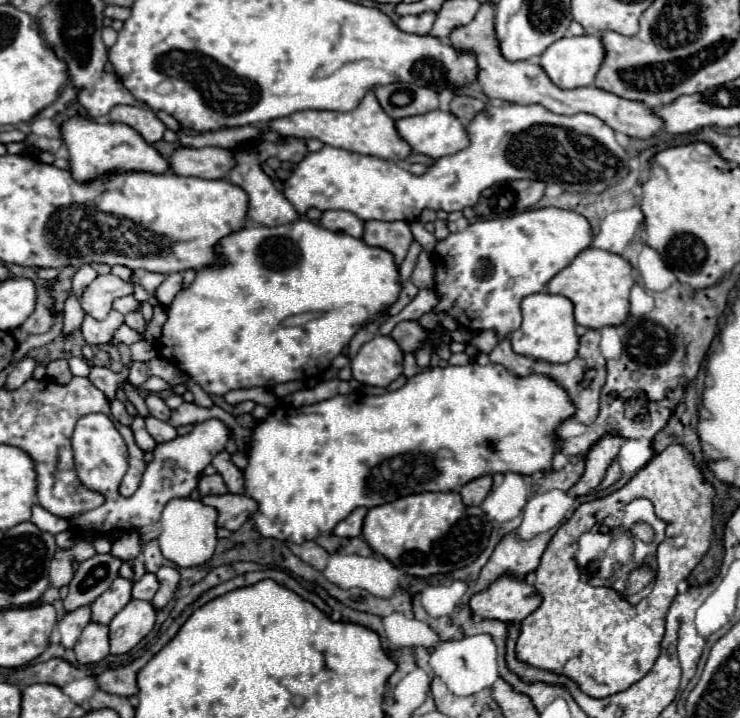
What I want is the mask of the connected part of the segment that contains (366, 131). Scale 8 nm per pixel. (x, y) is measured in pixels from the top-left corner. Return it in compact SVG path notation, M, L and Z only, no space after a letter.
M367 92L359 106L353 112L295 112L283 118L275 118L267 124L271 130L275 130L281 136L295 136L295 138L315 138L323 144L343 148L357 154L369 154L385 160L403 160L411 154L411 148L407 142L403 142L395 130L395 122L379 108L379 102L375 100L373 92Z

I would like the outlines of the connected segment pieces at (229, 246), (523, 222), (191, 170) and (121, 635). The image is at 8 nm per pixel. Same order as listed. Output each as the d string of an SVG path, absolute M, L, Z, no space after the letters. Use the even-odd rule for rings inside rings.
M303 218L273 228L247 226L215 244L215 262L197 270L193 284L183 288L167 306L167 322L155 344L165 360L179 364L179 370L211 396L239 388L273 388L281 382L321 376L349 344L353 330L393 306L399 290L399 270L393 256L383 248L365 246L359 238L331 232ZM321 310L331 314L321 314L303 326L275 326L289 316Z
M541 208L527 210L509 218L493 218L493 220L477 220L469 224L461 232L449 234L445 240L439 240L433 250L433 280L435 294L439 296L435 314L451 316L459 322L461 328L469 330L493 330L499 340L505 340L511 332L521 326L521 310L519 302L535 292L541 292L545 284L561 272L571 260L591 244L591 226L589 222L571 210L561 208Z
M177 148L169 158L169 168L179 176L225 178L233 166L233 154L225 148Z
M131 600L109 624L111 654L125 654L137 646L155 624L155 608L145 600Z

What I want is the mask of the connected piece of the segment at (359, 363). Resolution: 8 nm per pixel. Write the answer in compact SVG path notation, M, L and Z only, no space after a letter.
M377 334L353 358L353 378L369 386L389 386L403 372L403 356L403 350L391 336Z

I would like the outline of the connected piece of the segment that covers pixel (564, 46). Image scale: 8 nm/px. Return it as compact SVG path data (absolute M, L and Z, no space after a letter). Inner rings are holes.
M583 34L583 36L565 36L551 44L541 56L539 66L547 72L549 80L559 88L579 88L579 86L591 86L595 80L595 74L599 72L599 66L603 62L603 44L601 38Z

